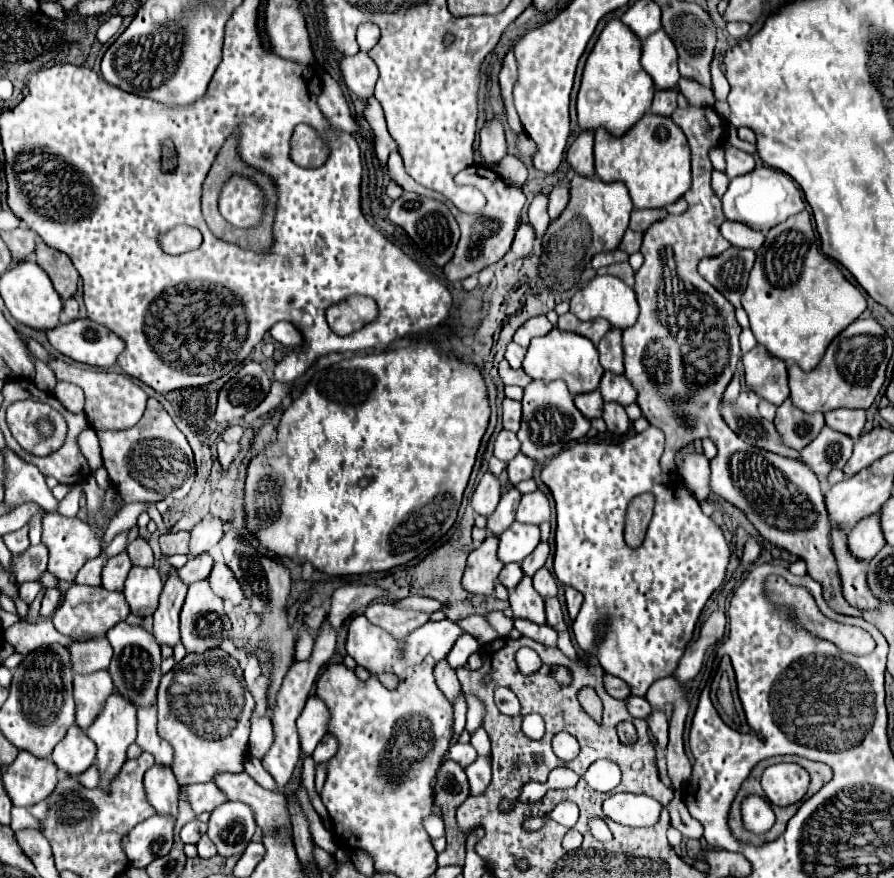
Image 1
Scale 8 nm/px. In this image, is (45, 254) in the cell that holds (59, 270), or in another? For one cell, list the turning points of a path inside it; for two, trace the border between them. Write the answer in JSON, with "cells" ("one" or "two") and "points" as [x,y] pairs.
{"cells":"one","points":[[52,264]]}

